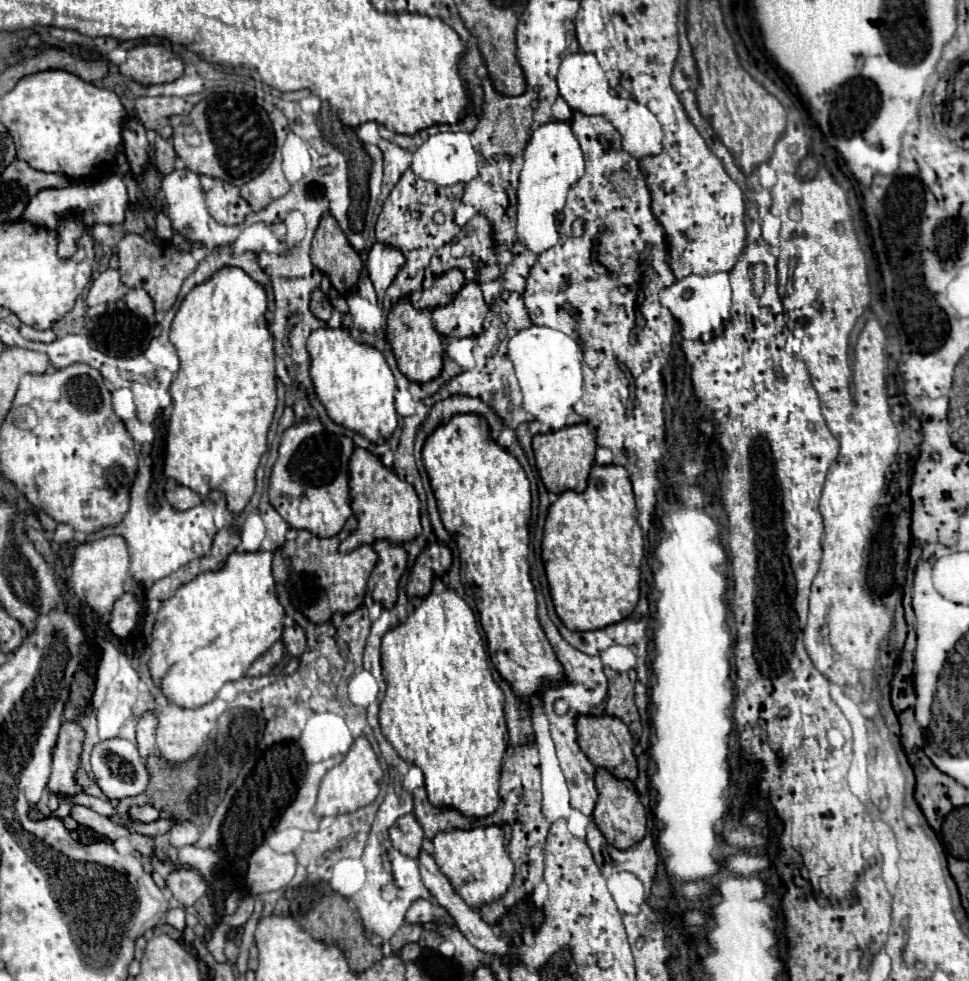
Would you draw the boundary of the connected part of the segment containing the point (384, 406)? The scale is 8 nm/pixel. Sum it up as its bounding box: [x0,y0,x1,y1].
[306,328,398,444]

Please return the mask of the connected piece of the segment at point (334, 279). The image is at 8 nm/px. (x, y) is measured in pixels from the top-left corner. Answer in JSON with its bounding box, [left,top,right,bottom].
[310,216,362,294]

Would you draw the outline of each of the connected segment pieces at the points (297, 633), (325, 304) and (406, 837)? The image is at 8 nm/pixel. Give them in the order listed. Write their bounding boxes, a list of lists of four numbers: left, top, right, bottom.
[[282,626,306,658],[310,290,332,322],[390,814,422,858]]

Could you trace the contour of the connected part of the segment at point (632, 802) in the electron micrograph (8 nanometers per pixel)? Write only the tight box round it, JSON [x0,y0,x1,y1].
[594,768,646,850]

